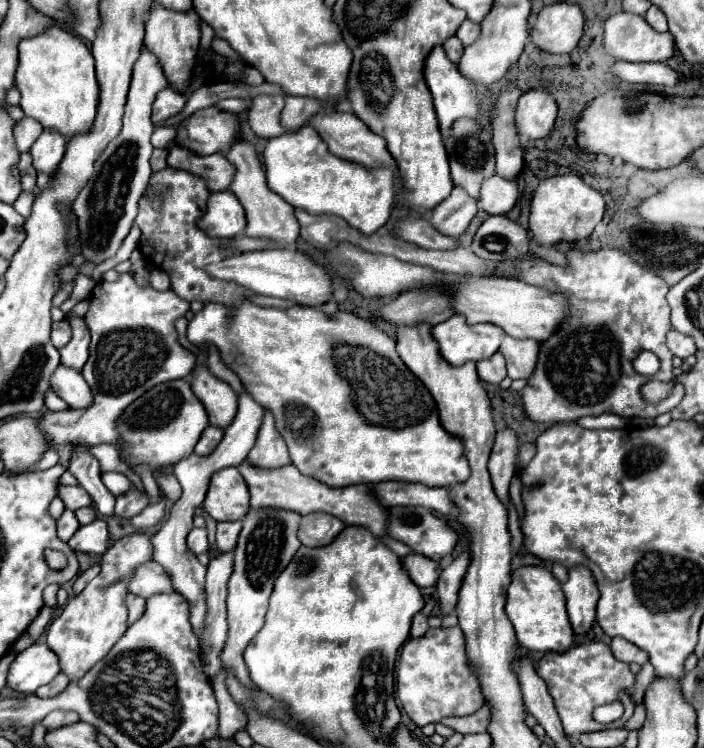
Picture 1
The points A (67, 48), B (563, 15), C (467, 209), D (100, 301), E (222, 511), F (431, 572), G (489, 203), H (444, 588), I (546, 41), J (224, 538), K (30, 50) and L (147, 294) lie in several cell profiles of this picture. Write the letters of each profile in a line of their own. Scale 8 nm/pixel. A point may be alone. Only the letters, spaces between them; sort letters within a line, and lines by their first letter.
A K
B I
C
D L
E
F
G
H
J

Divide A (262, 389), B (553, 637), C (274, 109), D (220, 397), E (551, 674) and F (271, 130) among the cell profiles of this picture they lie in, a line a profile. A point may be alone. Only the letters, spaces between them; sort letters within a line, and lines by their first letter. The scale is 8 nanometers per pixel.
A
B
C F
D
E

